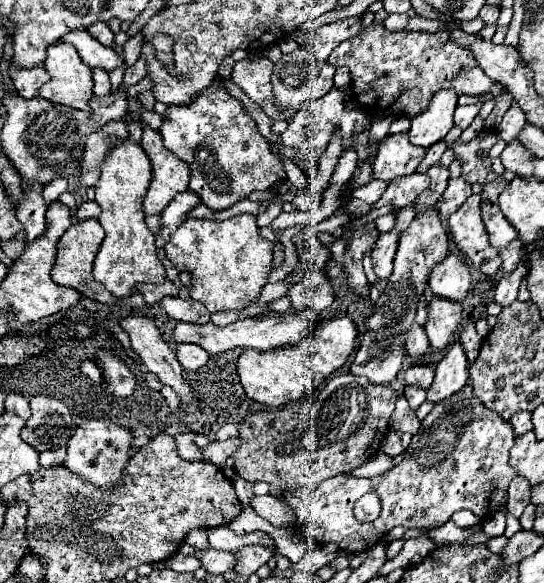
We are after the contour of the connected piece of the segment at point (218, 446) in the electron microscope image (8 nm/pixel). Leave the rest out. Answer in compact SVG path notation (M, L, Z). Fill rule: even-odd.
M240 436L224 440L224 442L210 442L210 446L204 448L204 460L216 464L218 468L224 468L226 458L232 456L240 448L240 444L242 444Z

